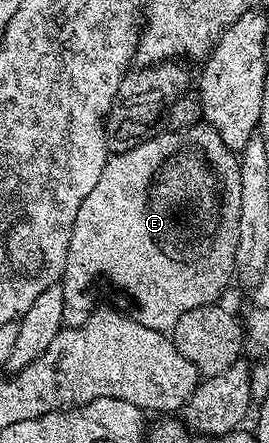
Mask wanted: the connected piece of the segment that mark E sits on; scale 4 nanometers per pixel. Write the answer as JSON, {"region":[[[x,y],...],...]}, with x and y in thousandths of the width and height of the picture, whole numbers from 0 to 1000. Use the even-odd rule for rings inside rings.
{"region":[[[766,273],[717,282],[684,296],[643,296],[632,291],[610,293],[610,305],[595,300],[565,302],[558,314],[539,316],[524,327],[509,327],[476,341],[431,341],[401,348],[390,363],[390,381],[375,381],[375,400],[361,409],[361,418],[346,418],[346,427],[331,436],[331,445],[316,445],[316,454],[301,454],[301,472],[286,472],[286,499],[271,499],[271,526],[257,535],[257,571],[242,580],[242,607],[234,609],[234,625],[227,646],[242,661],[242,716],[234,718],[238,731],[253,738],[294,738],[309,727],[338,713],[342,702],[357,700],[361,682],[353,684],[353,637],[364,630],[401,630],[420,646],[442,657],[461,657],[465,664],[487,673],[487,684],[502,691],[494,700],[494,716],[524,734],[539,734],[554,743],[584,743],[610,752],[632,749],[658,734],[658,725],[673,725],[673,716],[688,716],[688,707],[703,707],[703,698],[732,698],[736,693],[777,693],[818,682],[814,675],[829,666],[829,655],[859,639],[859,621],[877,619],[874,609],[874,573],[881,571],[881,535],[888,533],[888,510],[896,508],[896,381],[888,379],[888,354],[877,343],[851,336],[851,327],[836,327],[836,318],[822,318],[822,309],[807,309],[807,291],[792,291]]]}

